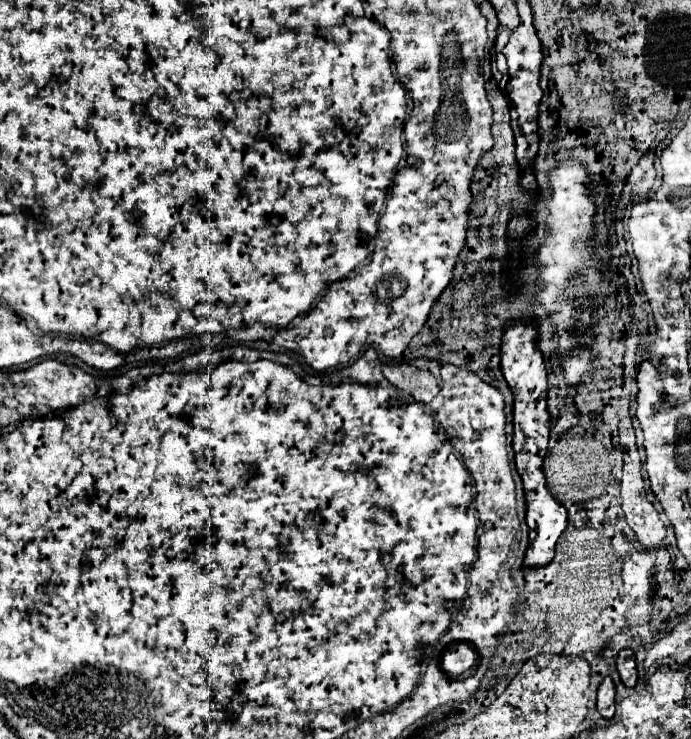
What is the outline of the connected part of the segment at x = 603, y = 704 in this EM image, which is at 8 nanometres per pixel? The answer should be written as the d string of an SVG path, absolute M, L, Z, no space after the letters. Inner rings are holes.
M604 678L604 682L598 688L598 712L604 718L614 716L614 696L616 696L616 688L612 678Z

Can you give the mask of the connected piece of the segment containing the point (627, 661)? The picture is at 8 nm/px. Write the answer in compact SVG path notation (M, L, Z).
M626 648L618 654L618 674L620 674L624 686L632 688L636 684L636 662L634 662L634 652L630 648Z

